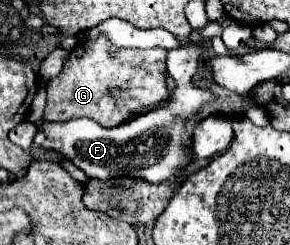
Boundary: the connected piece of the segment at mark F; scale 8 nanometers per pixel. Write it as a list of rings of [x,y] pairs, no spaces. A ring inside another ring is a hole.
[[[183,43],[177,49],[171,49],[167,55],[167,71],[177,81],[177,89],[173,101],[157,111],[149,111],[145,115],[135,117],[119,127],[105,129],[93,119],[69,119],[63,123],[45,123],[41,121],[41,129],[47,135],[47,141],[41,145],[45,151],[53,151],[65,159],[69,159],[75,167],[79,167],[87,177],[93,179],[109,179],[109,177],[143,177],[149,183],[163,183],[171,175],[175,175],[187,163],[187,147],[193,139],[193,127],[199,123],[195,113],[209,101],[213,101],[211,93],[197,89],[191,85],[191,77],[201,63],[203,45],[199,43]]]

